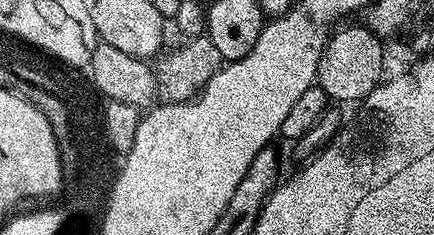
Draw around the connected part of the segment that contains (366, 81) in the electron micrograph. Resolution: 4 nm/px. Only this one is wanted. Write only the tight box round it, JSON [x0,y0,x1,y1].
[316,25,386,104]

